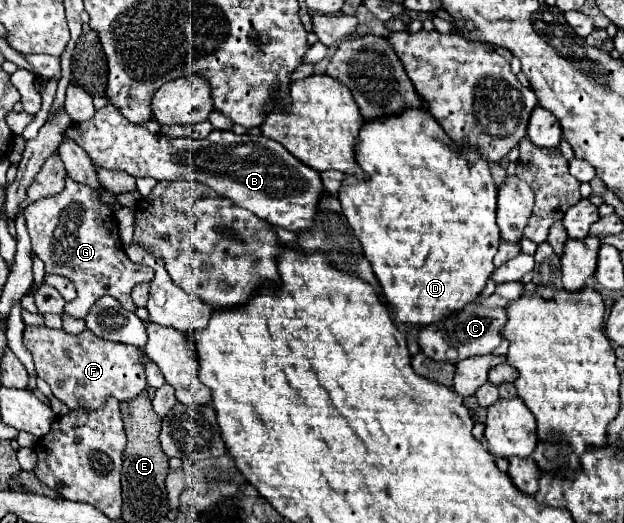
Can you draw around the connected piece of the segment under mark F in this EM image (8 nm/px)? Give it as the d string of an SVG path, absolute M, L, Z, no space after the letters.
M26 326L24 330L24 346L30 350L32 358L34 358L34 366L36 366L36 374L38 378L42 378L50 388L52 394L64 402L70 410L96 410L100 408L106 398L116 398L116 400L132 400L136 398L142 390L148 388L146 382L146 366L144 366L144 354L138 346L128 346L128 344L120 344L120 342L108 342L108 340L100 340L98 336L94 336L90 330L82 332L82 334L66 334L64 330L50 330L46 326Z

